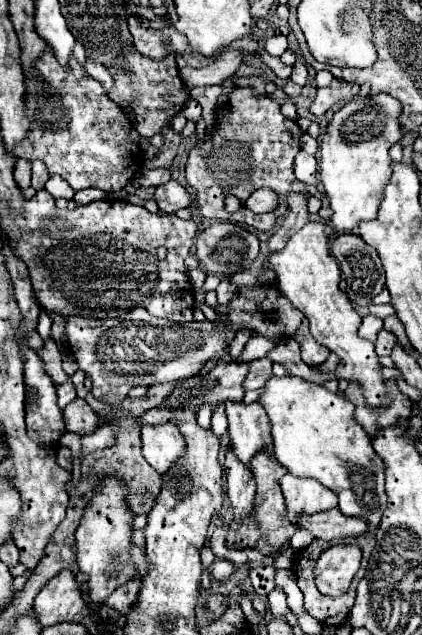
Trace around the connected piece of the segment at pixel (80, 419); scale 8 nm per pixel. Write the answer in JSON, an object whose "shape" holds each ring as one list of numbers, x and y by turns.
{"shape":[[74,399,64,407,64,421,66,421,66,429,78,435,94,433,98,423,96,413,90,409,90,405,84,399]]}

